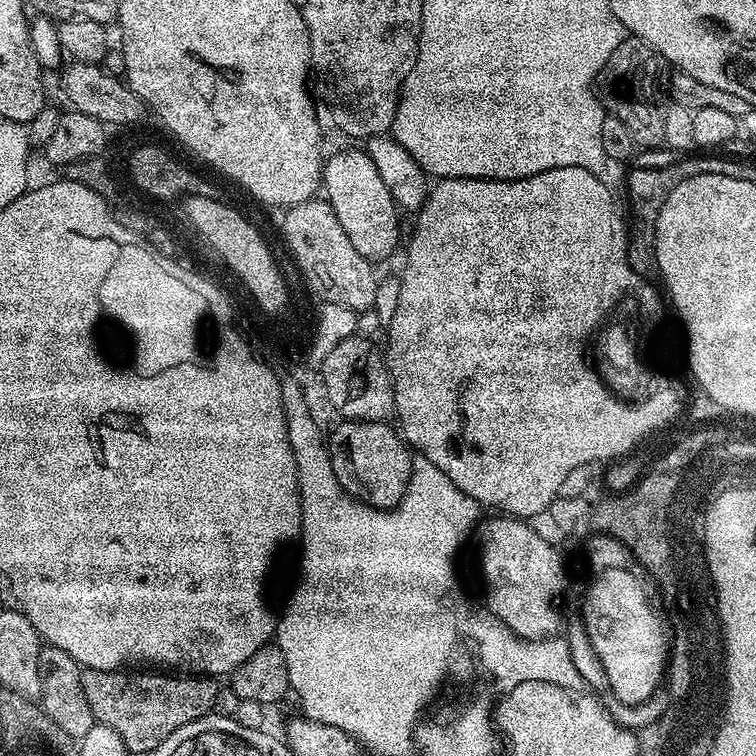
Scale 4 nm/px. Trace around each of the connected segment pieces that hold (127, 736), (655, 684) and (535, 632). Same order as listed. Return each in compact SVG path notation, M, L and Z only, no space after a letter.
M84 668L81 674L83 693L93 711L95 723L110 726L118 738L122 738L125 748L132 754L143 754L146 750L154 750L154 746L162 746L174 730L186 726L186 722L194 722L209 715L216 704L216 695L220 688L211 676L193 676L191 674L165 674L160 670L144 670L148 672L132 672L136 670L94 670Z
M632 568L622 570L606 570L595 577L596 581L588 588L584 596L584 628L590 634L590 642L594 646L594 654L602 662L606 670L606 678L614 690L614 694L627 704L644 704L657 695L669 658L670 640L666 635L666 624L660 621L658 613L652 609L648 601L648 592L644 584L635 576Z
M507 514L493 517L488 525L483 525L484 541L480 544L480 568L488 587L487 611L506 622L506 626L523 640L555 637L562 628L562 612L560 616L556 599L564 588L563 558L542 533L528 525L531 523Z

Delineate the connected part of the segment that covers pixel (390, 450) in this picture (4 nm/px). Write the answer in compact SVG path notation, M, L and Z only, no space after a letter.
M345 419L330 432L327 443L334 474L349 496L373 508L399 506L410 482L413 453L391 423Z

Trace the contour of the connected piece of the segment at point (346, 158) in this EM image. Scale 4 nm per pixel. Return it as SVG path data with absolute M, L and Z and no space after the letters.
M348 146L331 153L322 164L322 192L358 254L365 256L368 261L377 262L397 251L396 243L400 240L400 220L396 217L398 209L390 190L386 190L382 178L378 178L378 170L374 170L374 162L370 162L367 151L360 149L359 152L358 149Z

